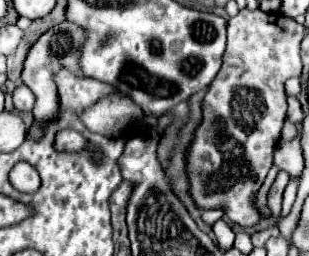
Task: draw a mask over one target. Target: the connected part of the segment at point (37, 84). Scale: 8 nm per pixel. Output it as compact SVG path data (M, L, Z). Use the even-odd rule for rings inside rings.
M64 21L64 23L58 23L56 27L48 29L44 35L40 35L38 41L28 49L26 59L24 59L24 65L22 65L22 83L24 83L24 85L34 93L34 97L36 97L33 116L38 122L30 127L27 137L32 137L32 139L41 137L43 133L40 125L42 125L44 121L48 121L48 119L58 115L60 106L58 105L58 97L56 97L54 73L56 73L60 67L66 67L68 71L80 75L78 57L80 57L80 45L82 45L82 41L84 41L82 29L76 27L74 23Z

